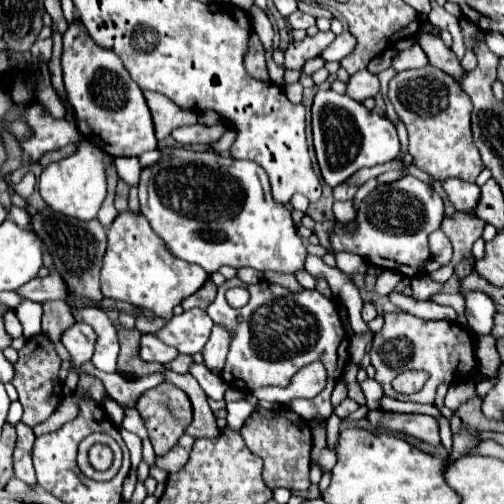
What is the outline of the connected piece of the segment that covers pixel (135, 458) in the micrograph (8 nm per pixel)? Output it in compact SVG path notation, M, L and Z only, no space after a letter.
M124 428L120 429L120 433L130 452L131 468L138 468L142 460L141 439L136 434L131 433Z

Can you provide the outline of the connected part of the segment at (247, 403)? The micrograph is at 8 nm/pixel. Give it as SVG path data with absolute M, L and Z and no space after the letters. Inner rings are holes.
M247 396L241 402L229 402L227 404L227 424L235 430L241 430L243 422L249 418L255 404L257 404L257 398L253 396Z

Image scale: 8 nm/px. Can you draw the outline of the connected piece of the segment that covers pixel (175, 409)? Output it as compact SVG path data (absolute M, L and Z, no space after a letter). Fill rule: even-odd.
M169 382L143 392L139 396L135 408L139 410L141 418L145 420L145 426L149 430L149 438L151 438L151 444L153 444L157 456L159 454L165 454L171 446L175 446L175 442L183 436L185 428L191 424L191 418L193 418L191 402L189 402L187 394L183 390L179 390L177 386L169 384Z

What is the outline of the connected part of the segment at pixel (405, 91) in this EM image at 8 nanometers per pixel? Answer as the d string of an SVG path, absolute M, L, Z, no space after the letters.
M429 64L419 70L397 72L389 82L389 100L409 132L409 154L415 158L417 168L437 182L447 178L475 182L483 162L471 134L473 104L455 78Z

